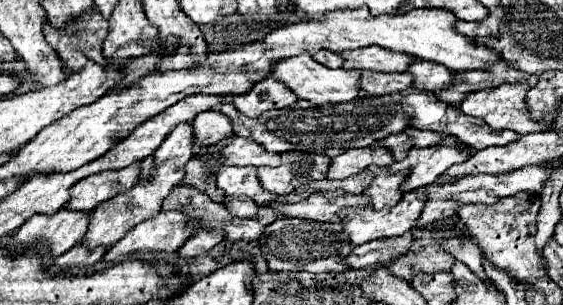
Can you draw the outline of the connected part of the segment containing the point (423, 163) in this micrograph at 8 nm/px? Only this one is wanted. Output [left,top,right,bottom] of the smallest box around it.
[389,139,469,193]

